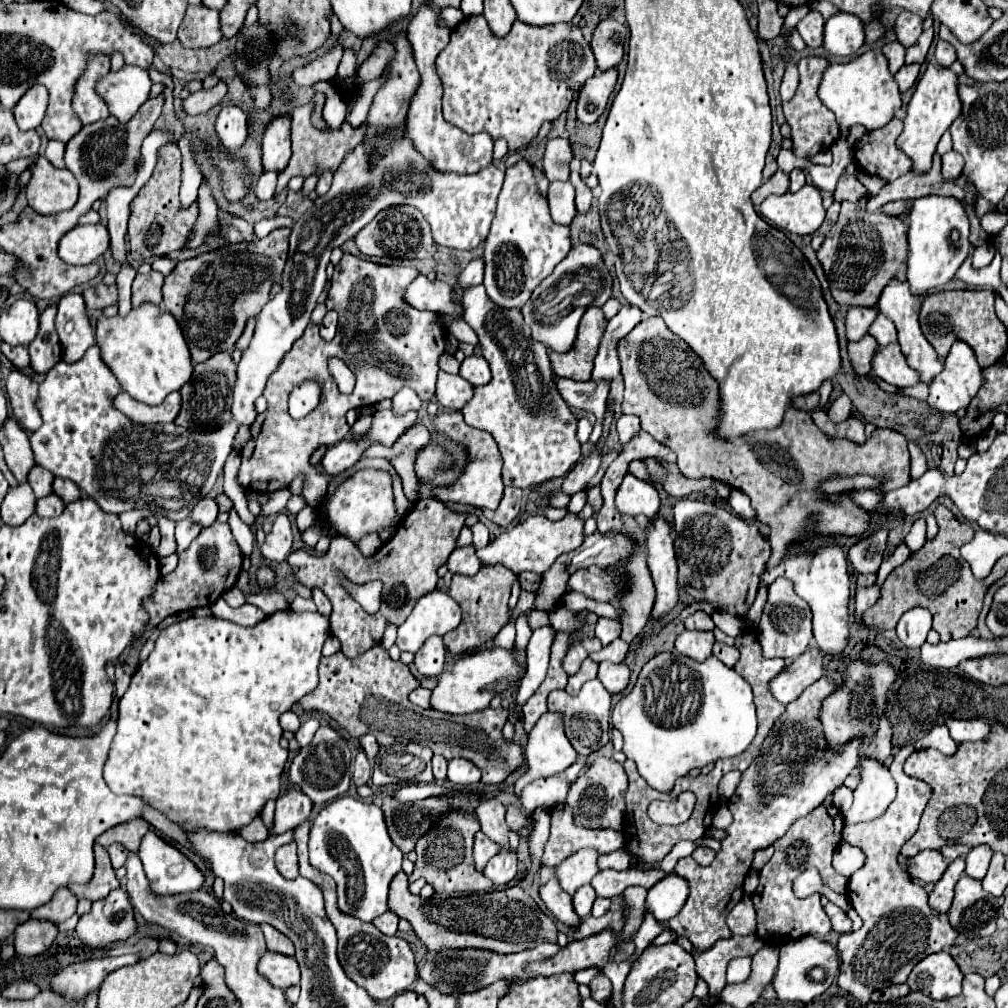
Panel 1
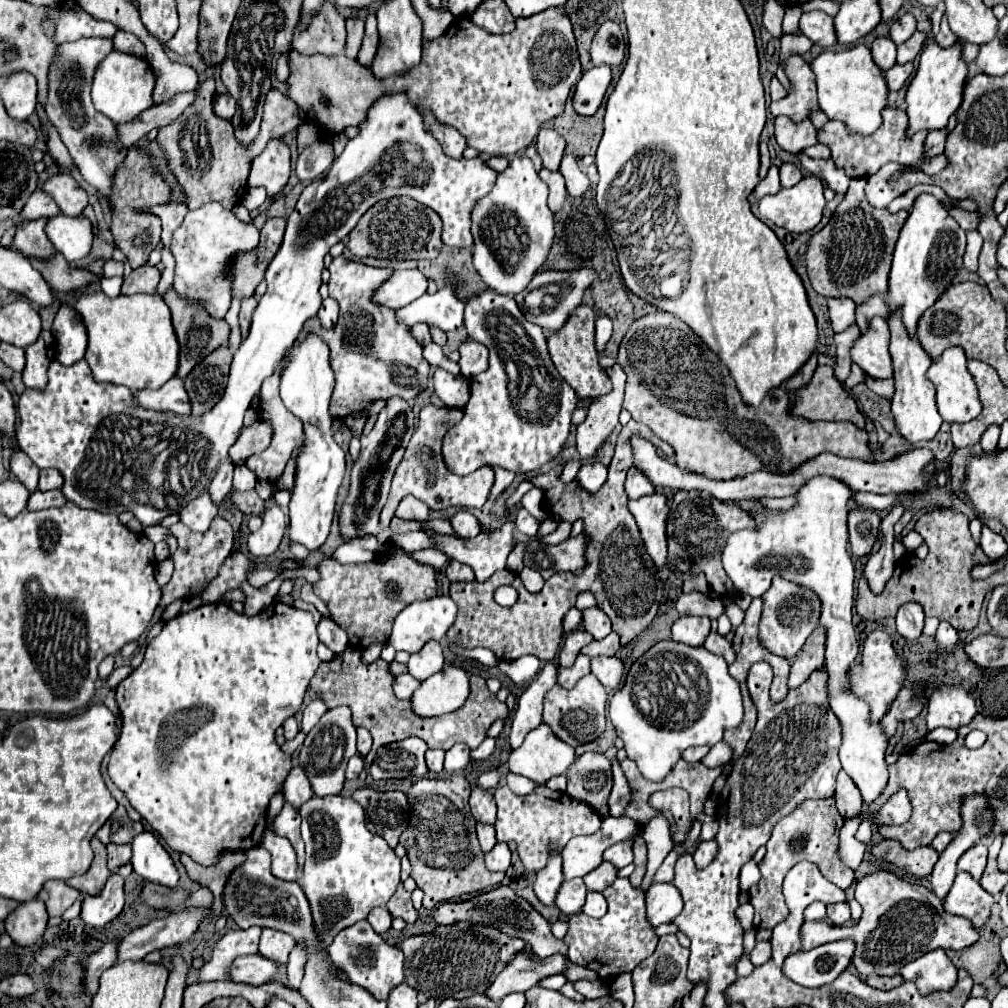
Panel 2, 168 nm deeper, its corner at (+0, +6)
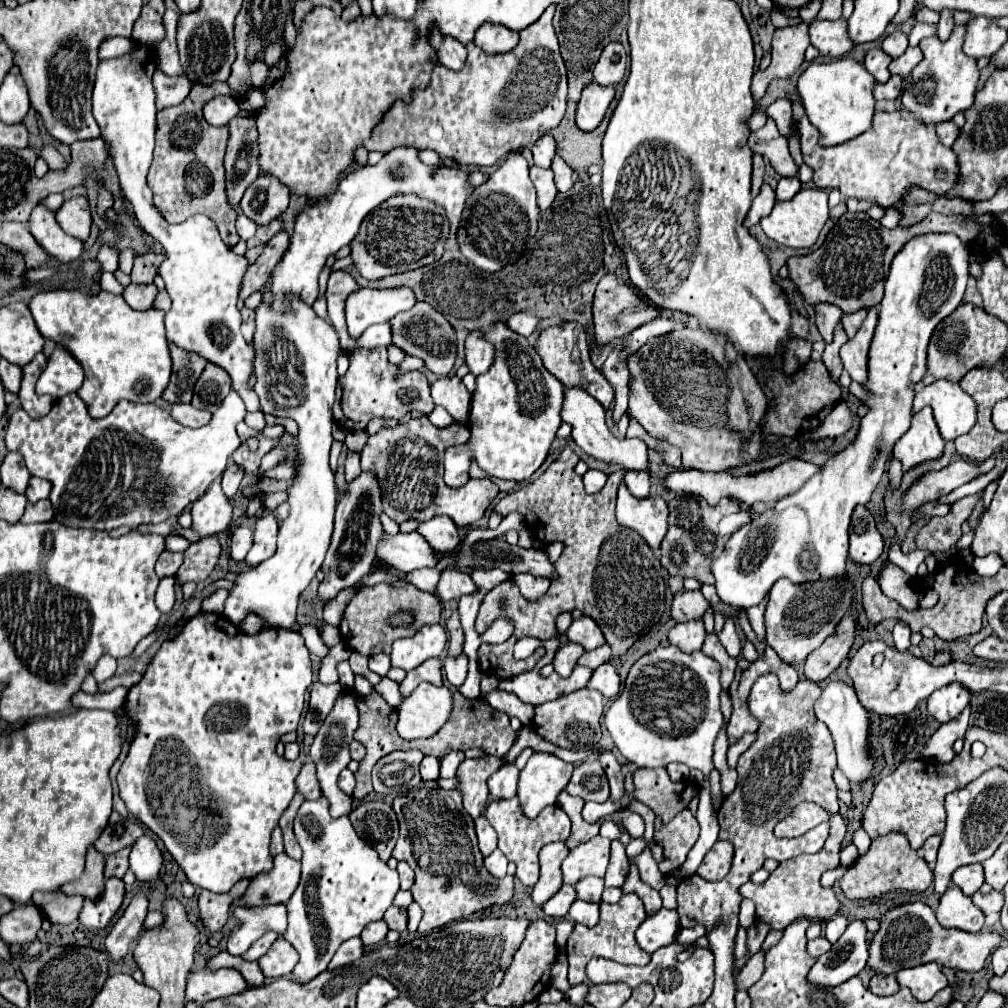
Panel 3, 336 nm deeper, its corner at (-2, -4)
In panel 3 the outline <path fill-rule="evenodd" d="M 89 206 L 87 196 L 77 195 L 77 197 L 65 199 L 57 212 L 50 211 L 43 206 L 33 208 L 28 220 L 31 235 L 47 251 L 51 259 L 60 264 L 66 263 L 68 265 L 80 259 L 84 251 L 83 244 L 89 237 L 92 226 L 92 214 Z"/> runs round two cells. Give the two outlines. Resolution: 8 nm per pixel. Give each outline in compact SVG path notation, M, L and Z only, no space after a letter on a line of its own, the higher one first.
M77 195L77 197L65 199L56 212L57 223L61 229L83 242L89 237L92 226L92 214L89 206L87 196Z
M43 206L33 208L28 220L31 235L60 264L73 264L83 254L83 240L68 235L57 223L56 212Z

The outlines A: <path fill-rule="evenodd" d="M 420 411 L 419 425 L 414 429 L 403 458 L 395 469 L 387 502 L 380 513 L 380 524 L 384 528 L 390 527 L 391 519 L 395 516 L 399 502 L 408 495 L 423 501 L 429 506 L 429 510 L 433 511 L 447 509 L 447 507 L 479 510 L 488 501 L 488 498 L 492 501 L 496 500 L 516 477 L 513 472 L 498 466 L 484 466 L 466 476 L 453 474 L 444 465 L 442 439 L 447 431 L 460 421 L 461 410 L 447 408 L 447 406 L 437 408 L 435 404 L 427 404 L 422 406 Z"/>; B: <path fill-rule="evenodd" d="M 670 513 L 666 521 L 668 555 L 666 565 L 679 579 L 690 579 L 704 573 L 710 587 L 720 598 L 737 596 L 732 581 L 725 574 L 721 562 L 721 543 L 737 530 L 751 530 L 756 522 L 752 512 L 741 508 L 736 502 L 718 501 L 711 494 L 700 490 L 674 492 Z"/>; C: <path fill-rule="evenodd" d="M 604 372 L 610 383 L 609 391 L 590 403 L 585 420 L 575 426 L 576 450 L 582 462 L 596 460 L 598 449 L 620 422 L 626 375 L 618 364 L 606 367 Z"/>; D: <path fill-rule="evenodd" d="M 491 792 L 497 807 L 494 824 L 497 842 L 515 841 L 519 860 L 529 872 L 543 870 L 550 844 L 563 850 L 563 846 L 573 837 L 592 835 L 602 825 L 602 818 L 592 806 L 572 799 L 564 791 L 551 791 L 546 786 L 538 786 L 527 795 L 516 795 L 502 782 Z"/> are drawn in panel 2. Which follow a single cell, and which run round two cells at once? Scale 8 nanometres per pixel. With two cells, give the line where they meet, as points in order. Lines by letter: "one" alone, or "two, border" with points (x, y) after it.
A: two, border (492, 466), (494, 477), (489, 492), (490, 497)
B: one
C: one
D: one

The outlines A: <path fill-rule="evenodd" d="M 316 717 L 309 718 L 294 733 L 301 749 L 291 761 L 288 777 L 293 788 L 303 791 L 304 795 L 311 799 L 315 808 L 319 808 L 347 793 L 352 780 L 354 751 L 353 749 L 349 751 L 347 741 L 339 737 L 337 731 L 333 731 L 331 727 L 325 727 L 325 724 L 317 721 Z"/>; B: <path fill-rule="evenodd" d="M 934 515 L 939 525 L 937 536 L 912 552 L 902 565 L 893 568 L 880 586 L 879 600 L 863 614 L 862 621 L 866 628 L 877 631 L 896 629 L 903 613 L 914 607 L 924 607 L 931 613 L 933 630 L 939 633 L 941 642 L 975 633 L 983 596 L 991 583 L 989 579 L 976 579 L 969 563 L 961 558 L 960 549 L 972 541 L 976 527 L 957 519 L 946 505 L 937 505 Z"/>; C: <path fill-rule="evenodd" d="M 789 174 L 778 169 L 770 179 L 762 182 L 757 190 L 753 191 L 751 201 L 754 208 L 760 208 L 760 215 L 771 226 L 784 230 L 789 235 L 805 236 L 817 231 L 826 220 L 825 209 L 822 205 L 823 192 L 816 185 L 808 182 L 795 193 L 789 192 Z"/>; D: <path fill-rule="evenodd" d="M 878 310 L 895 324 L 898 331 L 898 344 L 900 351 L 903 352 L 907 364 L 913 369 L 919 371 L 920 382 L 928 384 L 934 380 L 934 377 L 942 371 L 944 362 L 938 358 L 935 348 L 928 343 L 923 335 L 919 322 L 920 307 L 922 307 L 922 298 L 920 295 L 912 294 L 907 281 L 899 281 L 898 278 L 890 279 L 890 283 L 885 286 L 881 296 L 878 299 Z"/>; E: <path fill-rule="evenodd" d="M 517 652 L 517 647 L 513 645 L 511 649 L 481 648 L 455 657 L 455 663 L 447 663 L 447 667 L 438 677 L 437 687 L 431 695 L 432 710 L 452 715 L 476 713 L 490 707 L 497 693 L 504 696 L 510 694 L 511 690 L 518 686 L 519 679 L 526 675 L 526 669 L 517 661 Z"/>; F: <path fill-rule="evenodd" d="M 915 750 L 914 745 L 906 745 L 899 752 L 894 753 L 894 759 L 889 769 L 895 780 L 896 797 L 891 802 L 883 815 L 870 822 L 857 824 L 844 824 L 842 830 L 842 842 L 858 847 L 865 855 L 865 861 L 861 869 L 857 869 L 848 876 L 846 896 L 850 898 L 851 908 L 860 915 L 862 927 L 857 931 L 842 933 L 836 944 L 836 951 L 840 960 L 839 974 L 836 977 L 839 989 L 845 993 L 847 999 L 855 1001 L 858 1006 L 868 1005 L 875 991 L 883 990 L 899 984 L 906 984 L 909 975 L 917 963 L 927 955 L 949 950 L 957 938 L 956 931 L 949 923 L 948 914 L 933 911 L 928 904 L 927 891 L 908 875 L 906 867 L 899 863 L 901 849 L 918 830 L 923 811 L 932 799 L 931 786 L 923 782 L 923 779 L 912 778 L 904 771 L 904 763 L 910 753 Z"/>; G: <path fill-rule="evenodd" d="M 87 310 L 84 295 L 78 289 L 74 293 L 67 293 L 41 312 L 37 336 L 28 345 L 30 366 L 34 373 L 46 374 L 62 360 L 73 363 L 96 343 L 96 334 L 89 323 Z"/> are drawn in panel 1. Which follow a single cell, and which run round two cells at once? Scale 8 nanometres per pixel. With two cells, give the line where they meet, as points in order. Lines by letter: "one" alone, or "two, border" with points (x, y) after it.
A: two, border (321, 723), (310, 741), (301, 748)
B: one
C: two, border (788, 192), (769, 194), (760, 203), (760, 207)
D: one
E: one
F: one
G: two, border (57, 303), (54, 324), (60, 342), (62, 359)

